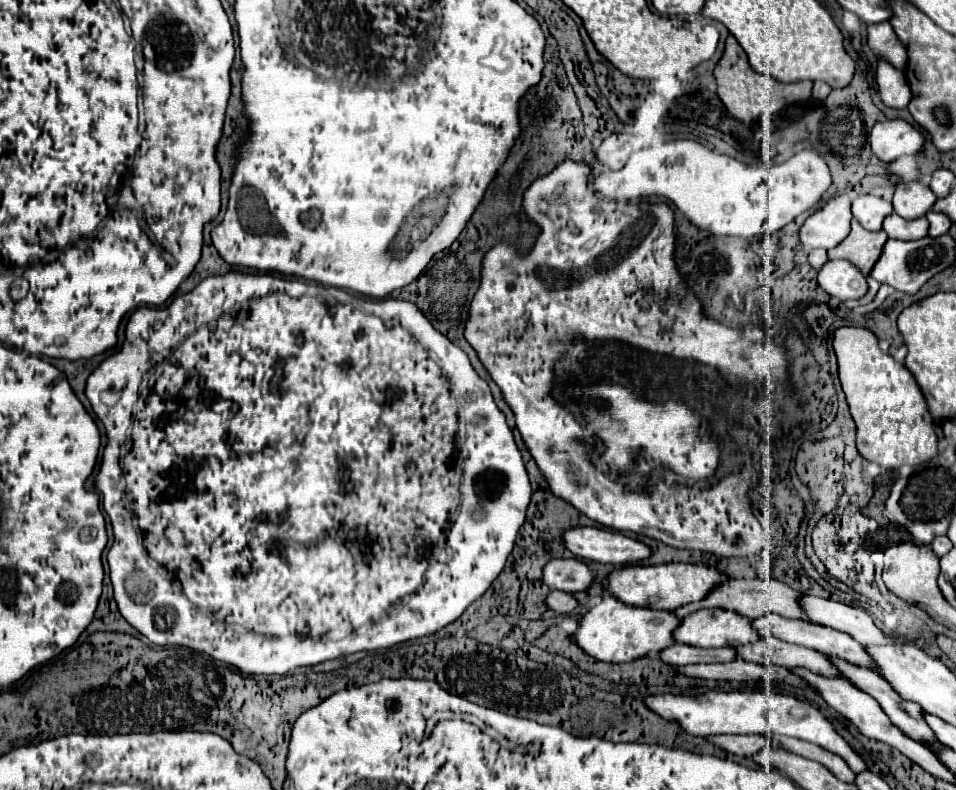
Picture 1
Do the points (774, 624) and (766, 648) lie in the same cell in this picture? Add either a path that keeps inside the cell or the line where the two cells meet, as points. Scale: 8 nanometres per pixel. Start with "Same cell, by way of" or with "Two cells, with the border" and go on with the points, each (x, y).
Two cells, with the border (764, 638), (774, 637), (785, 640), (787, 643), (791, 642), (803, 647), (810, 647), (830, 657)

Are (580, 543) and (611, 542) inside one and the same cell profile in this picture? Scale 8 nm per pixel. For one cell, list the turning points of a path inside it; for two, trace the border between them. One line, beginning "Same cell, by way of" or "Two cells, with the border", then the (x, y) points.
Same cell, by way of (595, 541)

